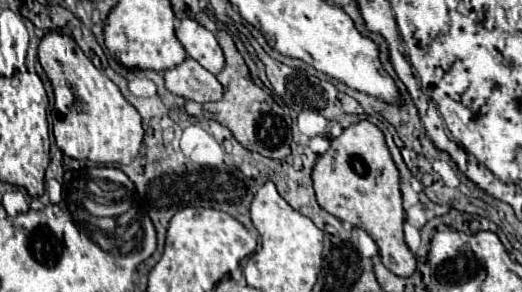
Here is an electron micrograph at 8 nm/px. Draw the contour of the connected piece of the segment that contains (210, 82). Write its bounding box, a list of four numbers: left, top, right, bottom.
[163,57,223,103]

